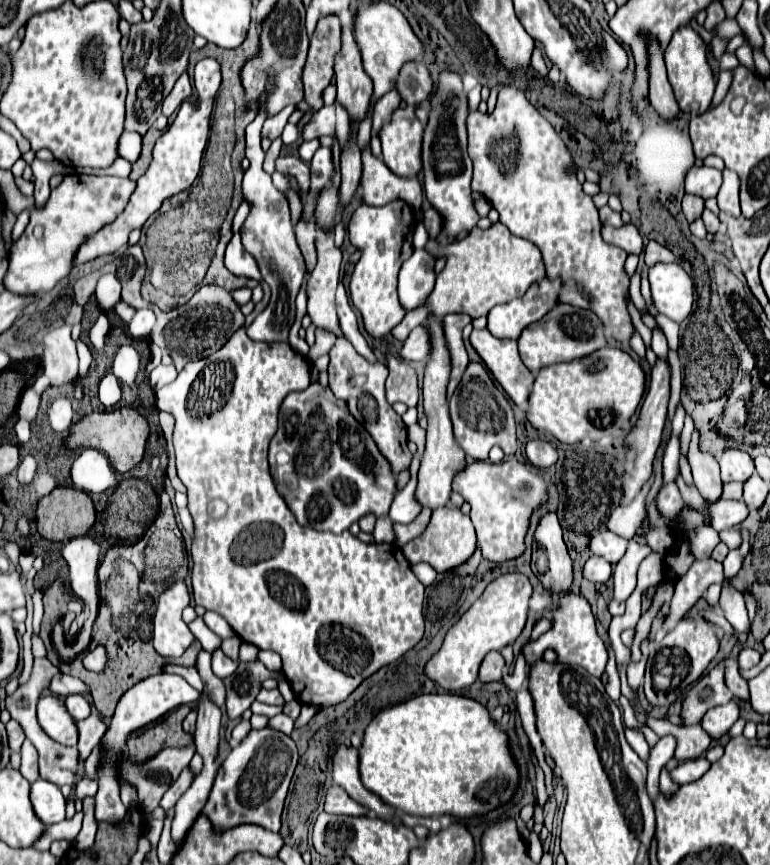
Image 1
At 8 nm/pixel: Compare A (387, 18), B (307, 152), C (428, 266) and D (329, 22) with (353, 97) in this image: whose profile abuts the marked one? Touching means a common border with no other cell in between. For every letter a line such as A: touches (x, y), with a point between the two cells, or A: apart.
A: touches (363, 67)
B: apart
C: apart
D: touches (337, 53)

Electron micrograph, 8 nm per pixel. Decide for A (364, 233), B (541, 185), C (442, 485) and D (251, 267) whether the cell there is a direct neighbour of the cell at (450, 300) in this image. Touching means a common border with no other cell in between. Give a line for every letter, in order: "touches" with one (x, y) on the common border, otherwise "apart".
A: touches (399, 322)
B: touches (526, 240)
C: touches (433, 317)
D: apart

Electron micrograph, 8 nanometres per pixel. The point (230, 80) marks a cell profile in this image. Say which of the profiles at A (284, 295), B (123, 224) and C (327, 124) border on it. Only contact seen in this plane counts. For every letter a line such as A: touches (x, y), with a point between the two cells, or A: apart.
A: touches (241, 186)
B: touches (195, 178)
C: apart

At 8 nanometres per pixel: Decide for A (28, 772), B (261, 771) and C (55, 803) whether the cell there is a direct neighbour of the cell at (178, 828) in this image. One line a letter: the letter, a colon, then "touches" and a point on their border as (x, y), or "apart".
A: apart
B: touches (212, 785)
C: apart

